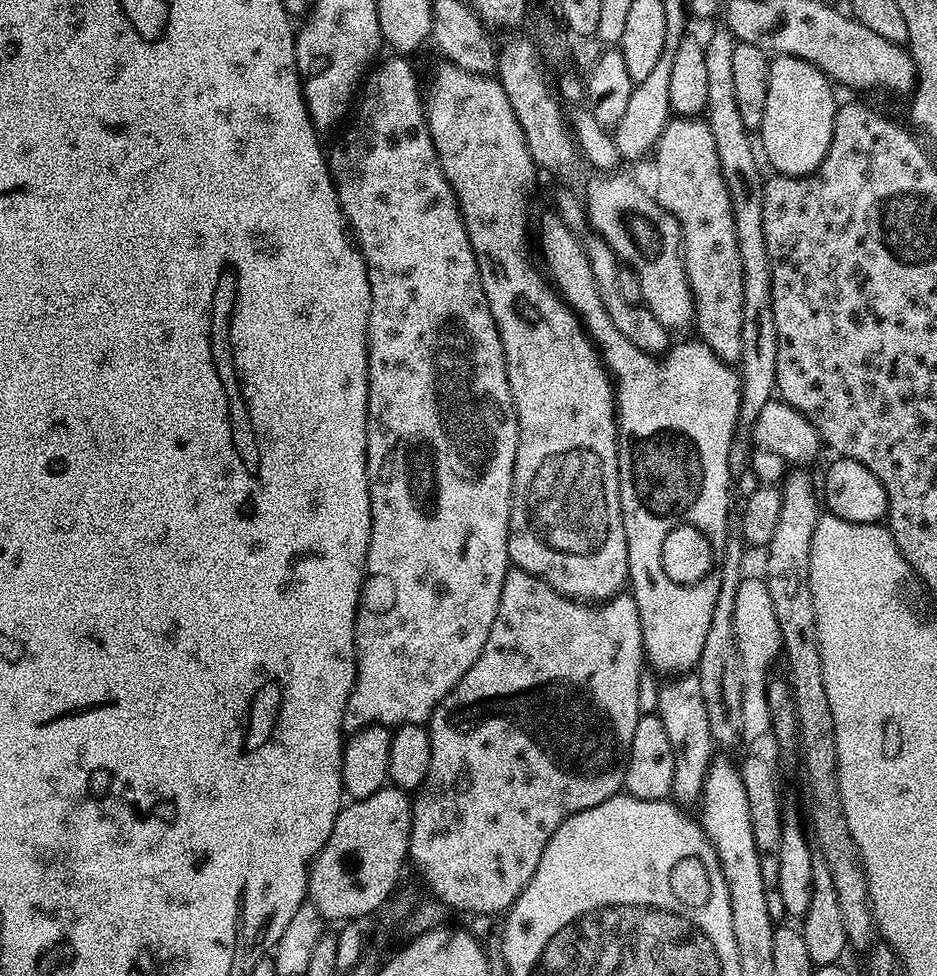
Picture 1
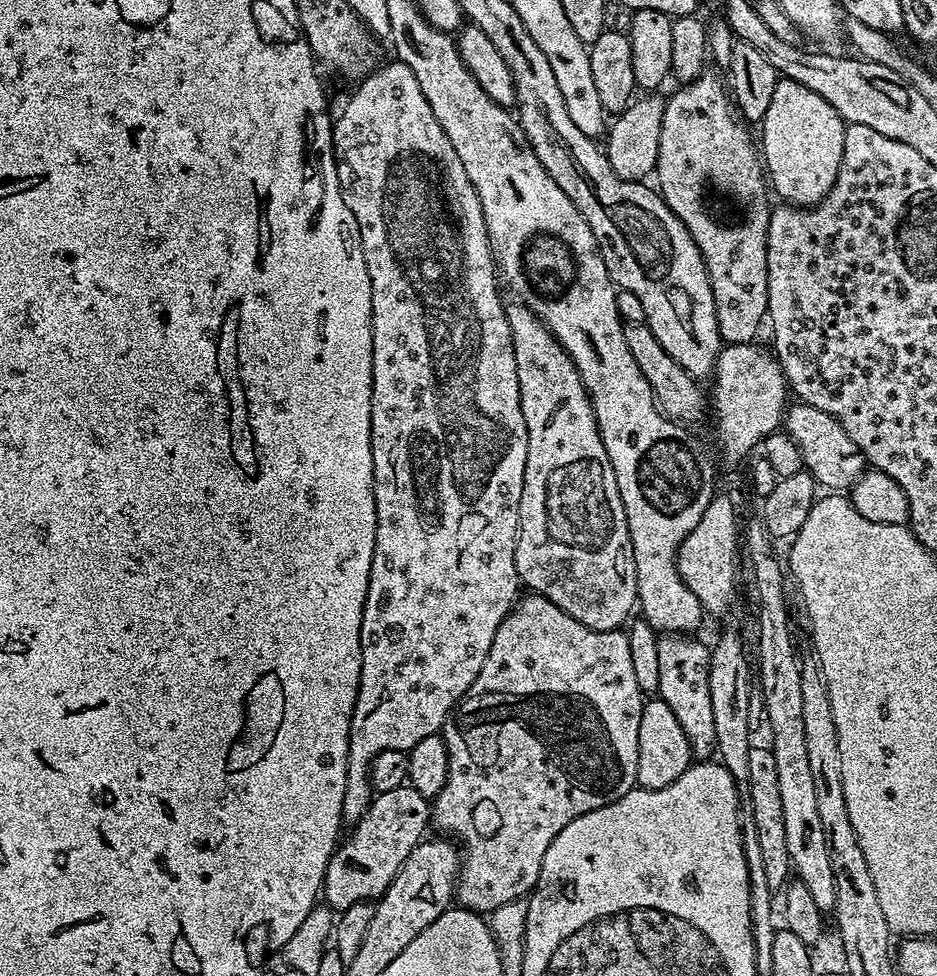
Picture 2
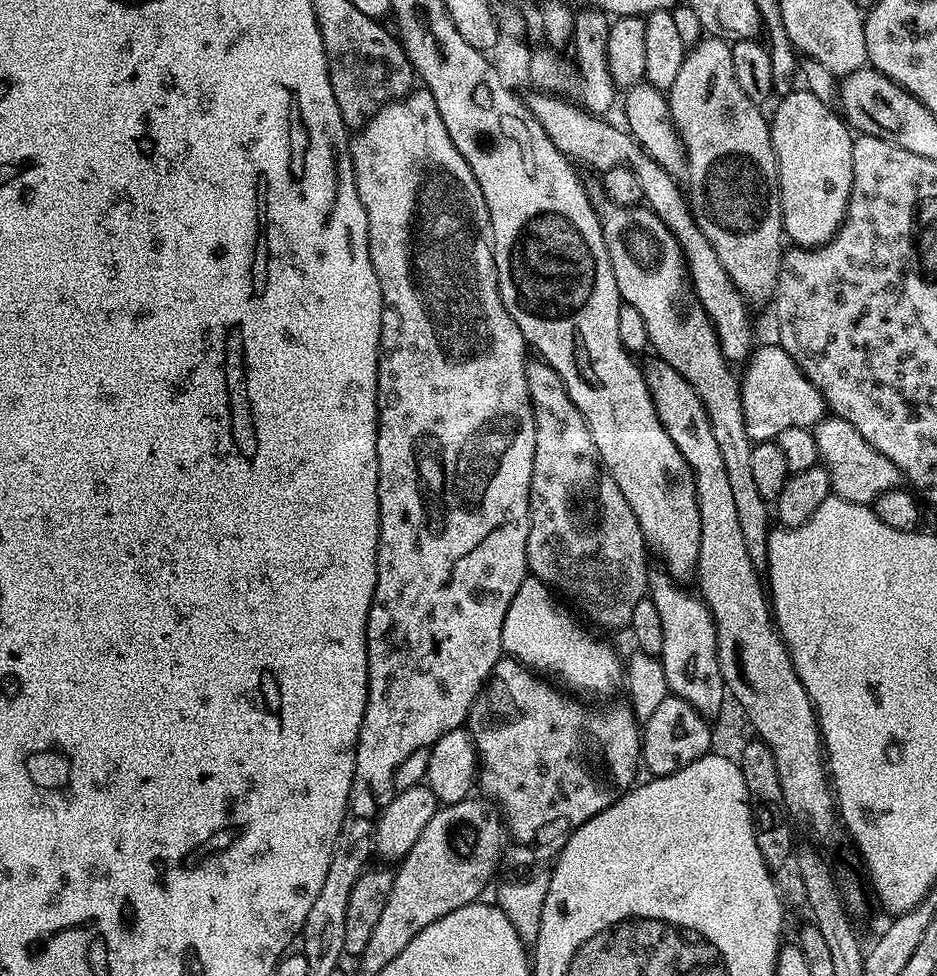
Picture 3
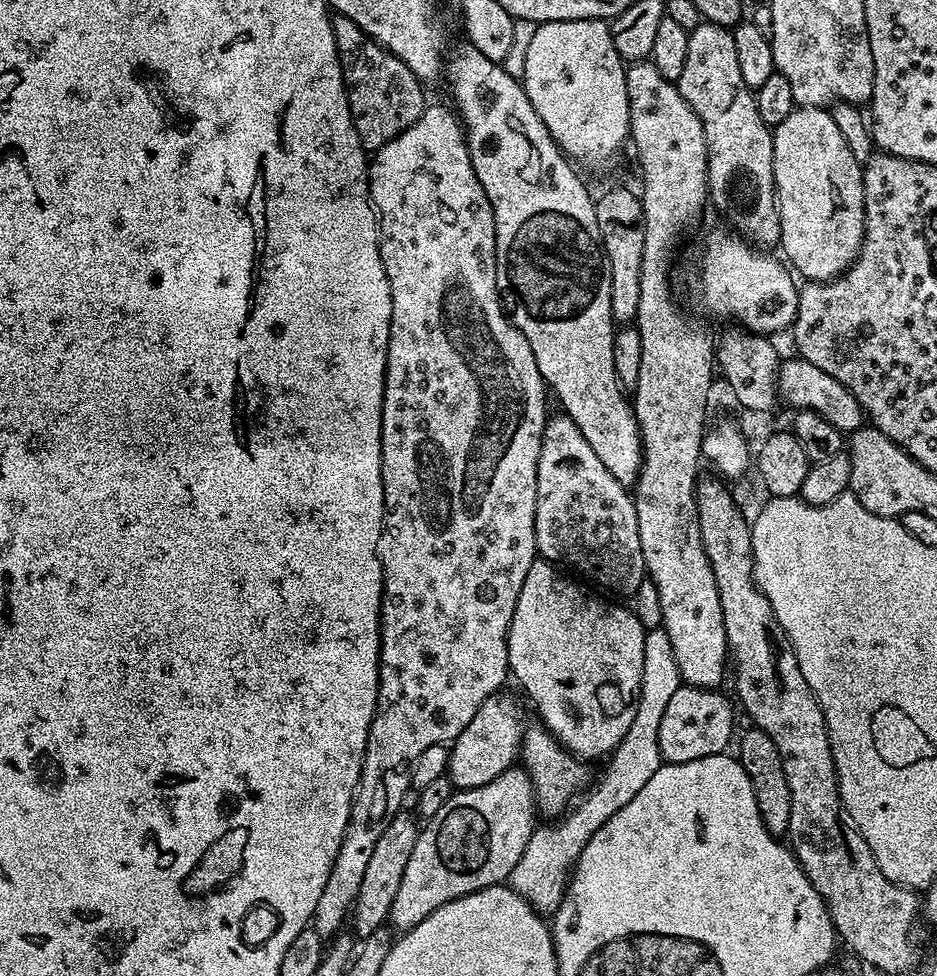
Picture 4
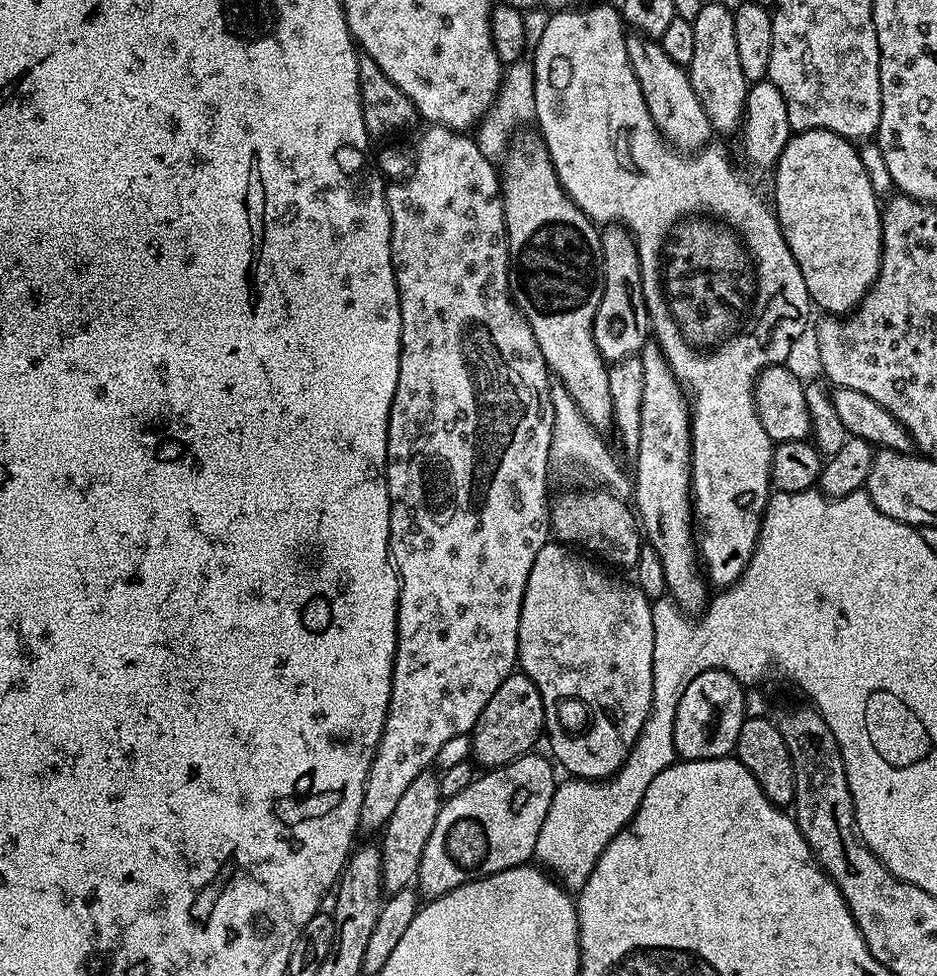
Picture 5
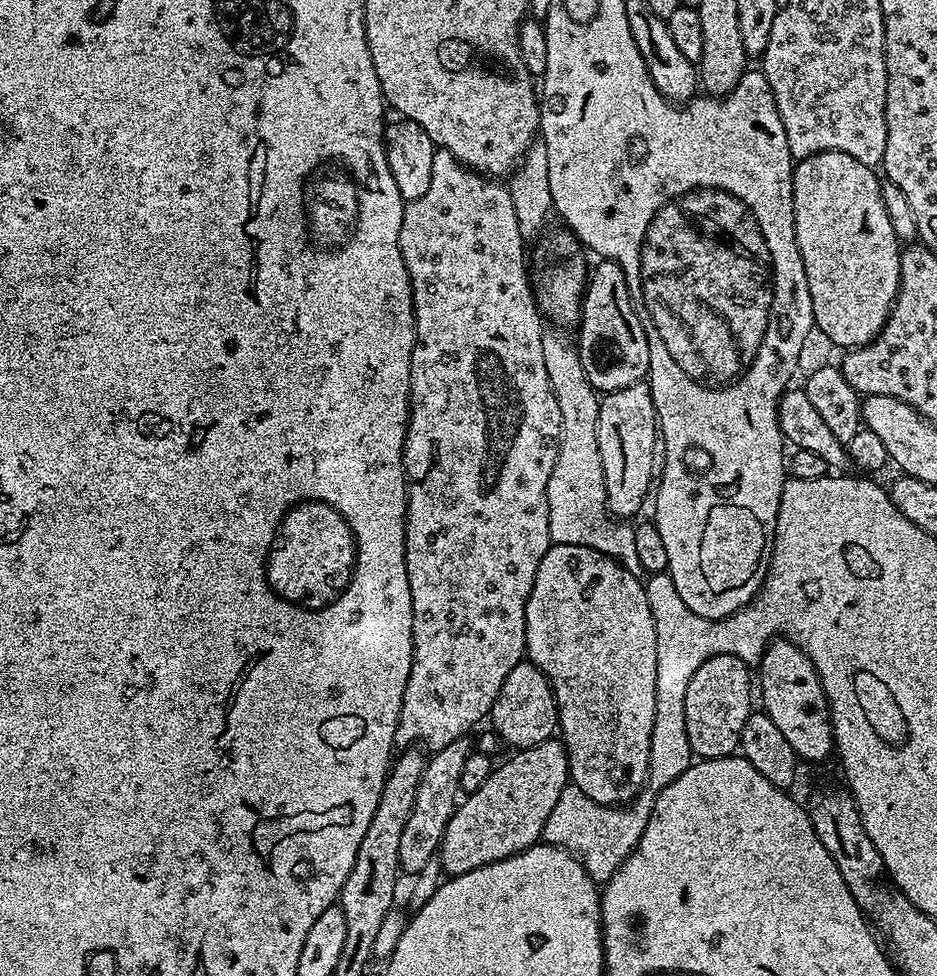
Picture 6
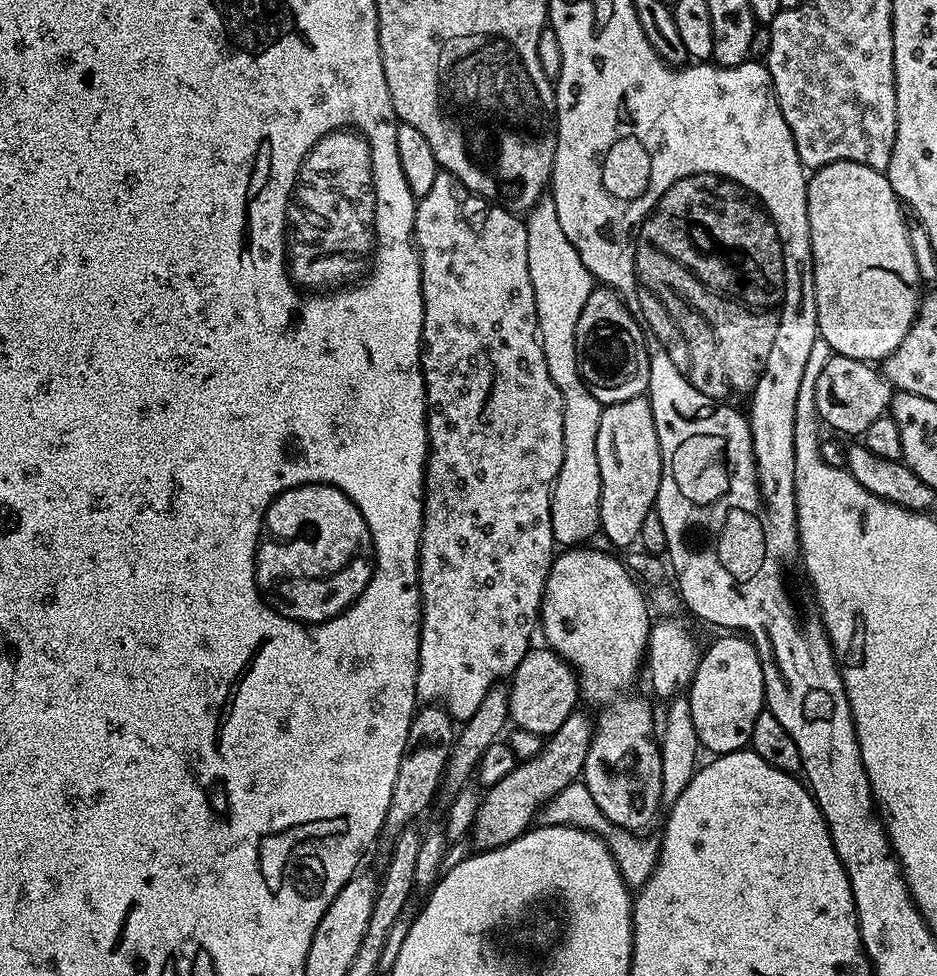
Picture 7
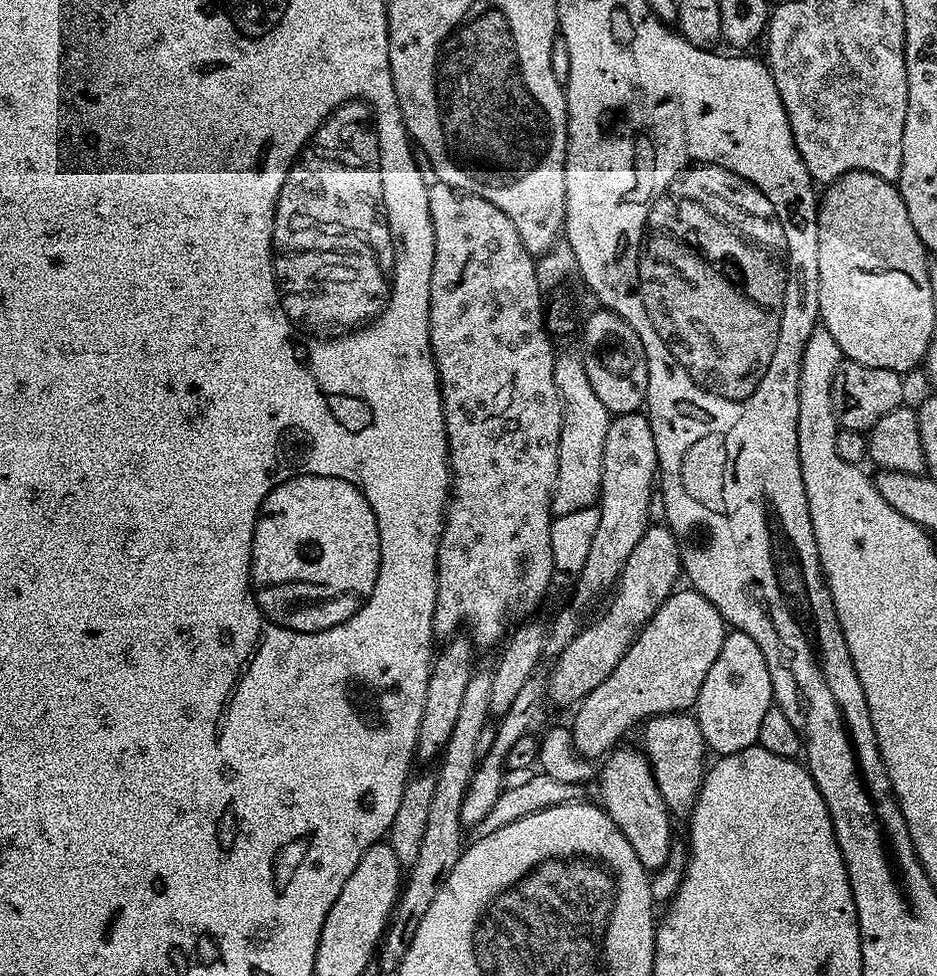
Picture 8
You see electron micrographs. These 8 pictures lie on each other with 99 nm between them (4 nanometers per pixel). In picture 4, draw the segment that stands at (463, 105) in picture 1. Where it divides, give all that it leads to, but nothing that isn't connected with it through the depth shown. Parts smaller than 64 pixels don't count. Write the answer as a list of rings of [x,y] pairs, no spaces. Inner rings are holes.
[[[563,414],[549,415],[548,422],[544,425],[542,450],[538,454],[534,530],[539,559],[549,560],[551,564],[577,577],[585,576],[580,577],[585,581],[593,580],[597,589],[605,588],[600,589],[605,593],[617,592],[620,596],[632,598],[639,584],[646,578],[642,542],[638,542],[635,499],[630,495],[629,489],[620,484],[618,478],[614,478],[610,470],[606,470],[606,466],[602,466],[598,454],[590,450],[590,442],[586,442],[582,430],[578,430],[572,419]]]

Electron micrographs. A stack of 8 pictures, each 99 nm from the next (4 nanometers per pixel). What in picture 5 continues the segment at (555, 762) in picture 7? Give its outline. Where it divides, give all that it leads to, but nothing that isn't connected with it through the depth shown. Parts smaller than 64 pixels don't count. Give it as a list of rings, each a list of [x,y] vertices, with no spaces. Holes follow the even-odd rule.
[[[536,755],[519,756],[506,766],[477,775],[462,794],[441,803],[415,878],[421,897],[444,896],[481,876],[518,868],[533,859],[534,842],[558,783],[553,761]]]

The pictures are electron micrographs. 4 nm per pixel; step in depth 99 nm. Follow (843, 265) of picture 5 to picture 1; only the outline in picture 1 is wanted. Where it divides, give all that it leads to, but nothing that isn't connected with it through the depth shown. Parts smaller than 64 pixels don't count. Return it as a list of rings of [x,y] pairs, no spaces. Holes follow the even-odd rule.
[[[772,56],[768,65],[768,81],[766,82],[766,110],[762,110],[762,122],[758,129],[758,135],[760,135],[760,142],[758,138],[758,144],[761,148],[764,147],[764,156],[768,159],[768,164],[772,167],[773,173],[781,176],[809,176],[814,169],[816,169],[822,162],[822,158],[826,158],[826,154],[830,150],[830,142],[832,141],[832,131],[834,130],[834,118],[836,117],[836,109],[838,107],[838,99],[832,93],[833,85],[830,83],[827,76],[820,71],[819,68],[815,68],[810,62],[806,62],[802,58],[797,56]]]

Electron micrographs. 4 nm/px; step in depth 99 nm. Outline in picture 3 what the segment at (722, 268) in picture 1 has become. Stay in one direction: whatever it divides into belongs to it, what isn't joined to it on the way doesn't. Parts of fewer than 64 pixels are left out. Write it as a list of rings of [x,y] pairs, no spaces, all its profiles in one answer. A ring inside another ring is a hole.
[[[705,35],[696,44],[691,45],[685,51],[684,61],[674,78],[674,86],[666,89],[668,105],[672,121],[676,124],[676,132],[680,135],[680,141],[684,143],[686,153],[686,177],[688,176],[688,190],[686,189],[686,201],[688,209],[692,211],[692,217],[696,219],[696,225],[706,238],[710,238],[710,246],[714,246],[716,263],[730,274],[734,286],[740,291],[741,296],[749,305],[764,304],[776,295],[776,283],[778,282],[778,270],[786,251],[786,237],[784,234],[784,216],[780,213],[780,179],[776,176],[776,155],[772,145],[772,129],[767,115],[760,113],[761,105],[757,101],[746,98],[746,90],[738,86],[738,78],[734,74],[734,58],[732,57],[732,44],[719,36]]]

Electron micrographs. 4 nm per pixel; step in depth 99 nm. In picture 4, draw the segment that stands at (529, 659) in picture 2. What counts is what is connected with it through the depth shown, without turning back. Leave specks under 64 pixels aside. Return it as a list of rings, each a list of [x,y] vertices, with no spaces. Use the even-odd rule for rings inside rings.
[[[544,726],[525,727],[519,759],[524,771],[528,773],[528,779],[532,782],[532,789],[536,791],[539,815],[544,818],[559,817],[594,780],[594,772],[592,776],[591,770],[588,769],[591,767],[562,747]]]

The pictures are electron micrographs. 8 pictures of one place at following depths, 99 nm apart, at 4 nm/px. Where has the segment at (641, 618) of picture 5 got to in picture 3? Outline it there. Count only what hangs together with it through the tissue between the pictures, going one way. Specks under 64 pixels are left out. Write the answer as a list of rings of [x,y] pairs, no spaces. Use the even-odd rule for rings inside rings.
[[[529,574],[524,577],[522,586],[518,586],[518,594],[514,594],[506,610],[506,618],[502,622],[500,646],[503,655],[518,661],[525,668],[532,669],[541,677],[552,678],[552,675],[556,675],[555,679],[569,693],[589,692],[592,696],[610,695],[619,684],[621,687],[622,677],[626,672],[622,656],[620,660],[619,654],[606,641],[591,636],[563,608],[565,605],[556,604],[555,599],[557,600],[557,597],[553,589],[543,584],[536,576]]]

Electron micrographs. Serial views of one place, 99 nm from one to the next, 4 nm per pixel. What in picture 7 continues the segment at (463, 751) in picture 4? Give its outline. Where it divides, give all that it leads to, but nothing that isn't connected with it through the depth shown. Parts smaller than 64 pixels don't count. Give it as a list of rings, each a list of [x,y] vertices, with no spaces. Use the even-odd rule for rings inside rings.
[[[533,646],[528,649],[528,653],[510,677],[508,715],[511,723],[516,723],[522,731],[547,738],[558,730],[558,726],[562,726],[562,722],[566,722],[566,718],[577,711],[580,699],[580,681],[569,664],[551,648]]]

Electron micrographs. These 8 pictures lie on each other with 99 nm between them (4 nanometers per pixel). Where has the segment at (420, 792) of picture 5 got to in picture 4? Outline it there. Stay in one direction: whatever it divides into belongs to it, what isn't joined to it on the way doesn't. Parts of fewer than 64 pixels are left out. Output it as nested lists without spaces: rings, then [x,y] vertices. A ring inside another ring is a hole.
[[[404,810],[398,812],[387,826],[385,833],[378,838],[378,843],[374,846],[373,857],[370,858],[365,873],[362,874],[361,889],[350,914],[350,926],[352,924],[355,930],[353,933],[359,939],[366,939],[387,923],[390,906],[393,905],[394,897],[398,894],[403,871],[406,870],[420,829],[413,818],[406,813],[407,811]]]

